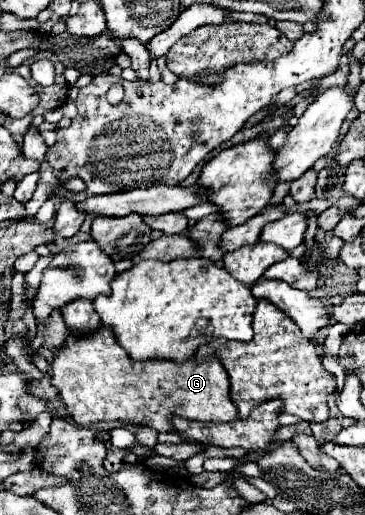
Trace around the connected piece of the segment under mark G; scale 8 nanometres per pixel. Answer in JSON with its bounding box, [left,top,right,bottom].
[51,326,237,432]

